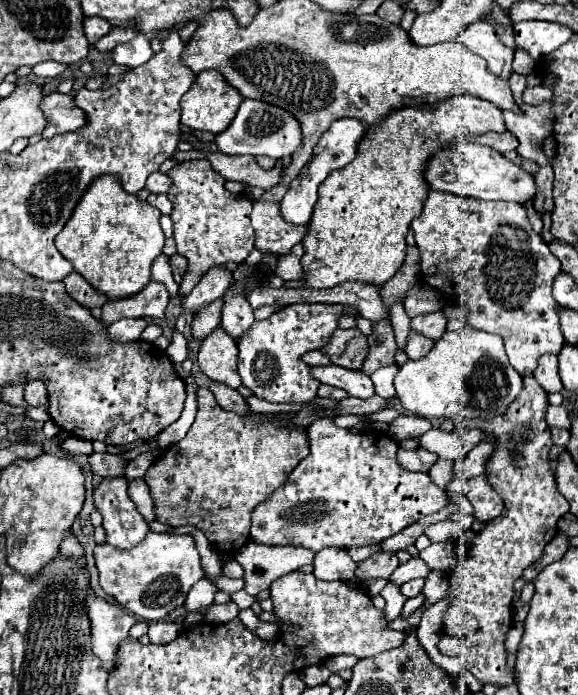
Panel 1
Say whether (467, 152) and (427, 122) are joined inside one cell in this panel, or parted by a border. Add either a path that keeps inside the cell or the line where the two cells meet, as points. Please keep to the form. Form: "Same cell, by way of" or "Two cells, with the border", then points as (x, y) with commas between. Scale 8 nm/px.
Two cells, with the border (431, 190), (423, 176), (424, 165), (428, 162), (428, 159), (431, 159), (432, 155), (435, 155), (440, 149), (461, 145), (469, 138)

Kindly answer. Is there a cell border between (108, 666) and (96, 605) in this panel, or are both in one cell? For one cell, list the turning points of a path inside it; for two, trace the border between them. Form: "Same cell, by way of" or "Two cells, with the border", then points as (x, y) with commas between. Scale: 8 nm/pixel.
Same cell, by way of (103, 636)

